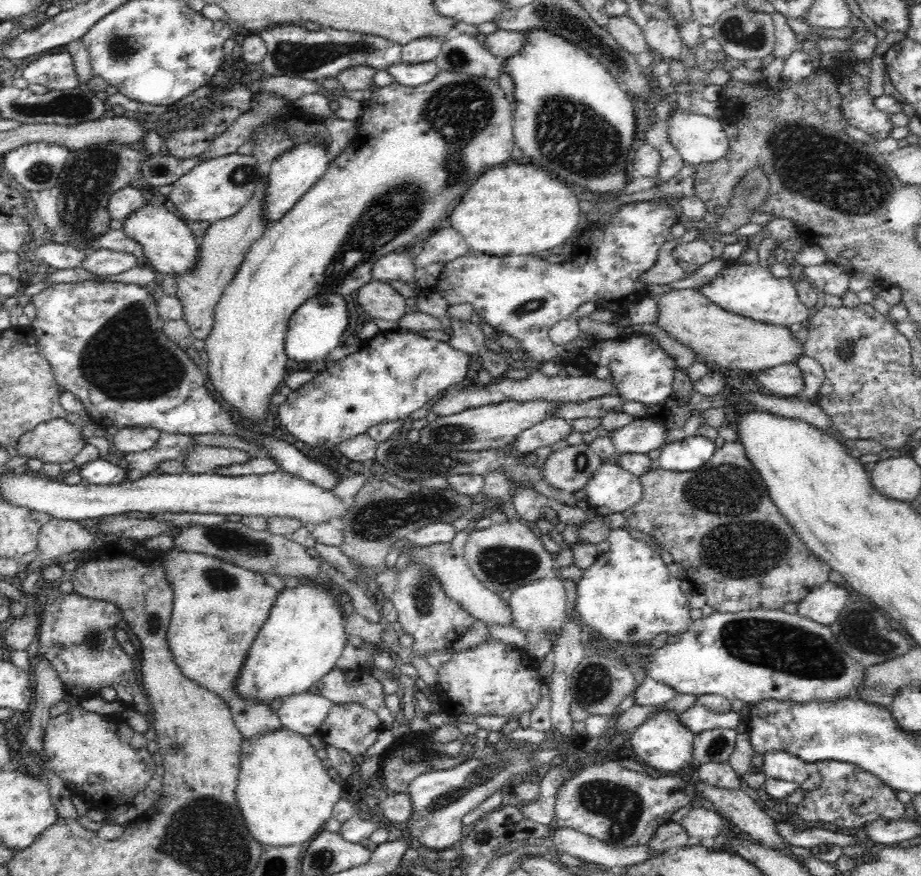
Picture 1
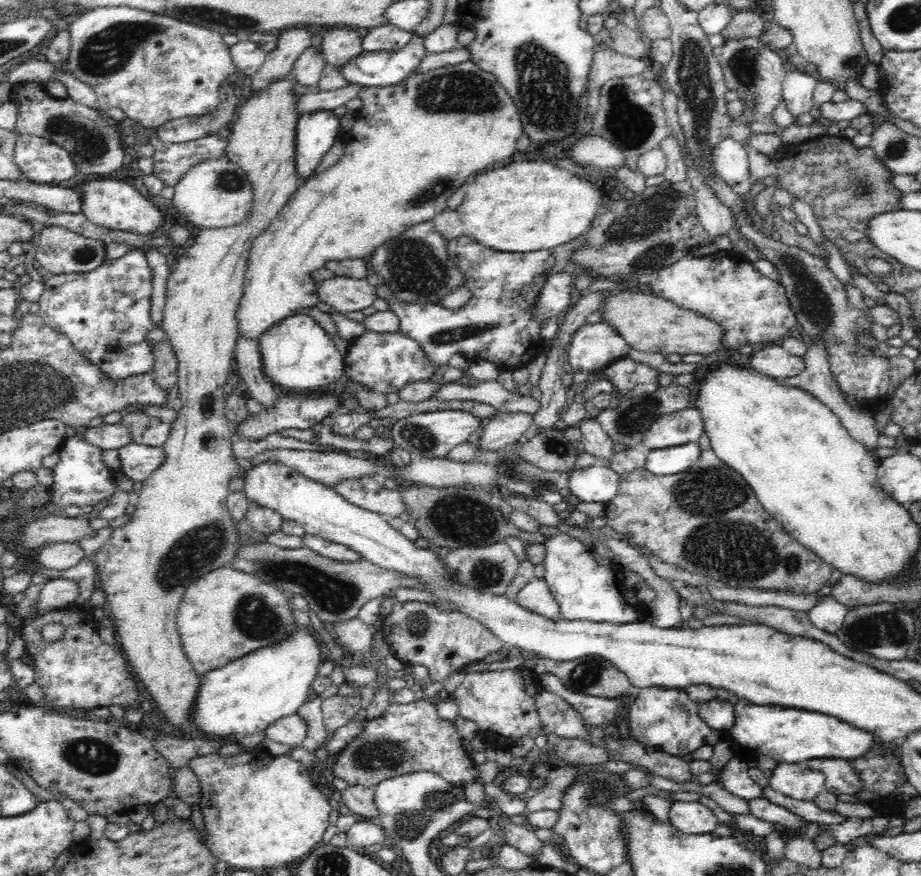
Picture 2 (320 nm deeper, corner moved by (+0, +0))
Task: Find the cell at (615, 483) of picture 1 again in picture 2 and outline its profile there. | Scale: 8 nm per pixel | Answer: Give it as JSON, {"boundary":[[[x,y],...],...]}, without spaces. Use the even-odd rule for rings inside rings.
{"boundary":[[[602,464],[574,469],[570,473],[567,486],[574,501],[606,504],[619,491],[619,474]]]}

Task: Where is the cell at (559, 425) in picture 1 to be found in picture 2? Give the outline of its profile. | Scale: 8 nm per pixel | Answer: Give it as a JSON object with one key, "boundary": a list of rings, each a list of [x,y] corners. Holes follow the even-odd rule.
{"boundary":[[[499,412],[483,423],[478,448],[506,449],[523,438],[532,423],[532,414]]]}

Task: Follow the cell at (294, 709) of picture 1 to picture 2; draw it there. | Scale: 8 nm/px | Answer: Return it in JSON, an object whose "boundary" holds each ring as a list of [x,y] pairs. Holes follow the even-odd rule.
{"boundary":[[[298,712],[280,718],[268,726],[265,731],[268,739],[292,748],[302,747],[304,740],[306,740],[306,732],[308,732],[306,721]]]}

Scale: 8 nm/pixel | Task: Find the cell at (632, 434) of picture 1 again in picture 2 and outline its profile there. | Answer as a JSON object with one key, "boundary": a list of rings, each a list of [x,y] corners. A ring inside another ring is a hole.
{"boundary":[[[686,407],[672,414],[658,416],[646,431],[639,435],[641,448],[648,452],[698,442],[705,431],[703,426],[702,415],[696,407]]]}

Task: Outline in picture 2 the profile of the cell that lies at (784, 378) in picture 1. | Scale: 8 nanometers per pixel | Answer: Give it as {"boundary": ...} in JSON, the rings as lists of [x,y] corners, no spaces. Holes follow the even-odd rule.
{"boundary":[[[779,342],[751,353],[750,364],[760,374],[778,380],[799,375],[805,369],[804,359],[788,352]]]}

